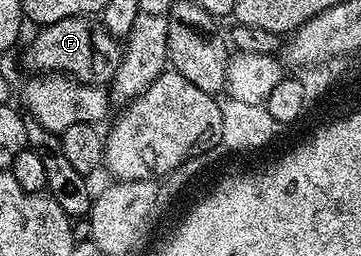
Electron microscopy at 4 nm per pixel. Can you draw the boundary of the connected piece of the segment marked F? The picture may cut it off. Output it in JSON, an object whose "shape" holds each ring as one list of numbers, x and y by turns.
{"shape":[[73,16,43,25,29,42,22,58,29,71,38,74,63,74,83,84,109,83,122,59,121,45,99,23,90,23,87,16]]}

